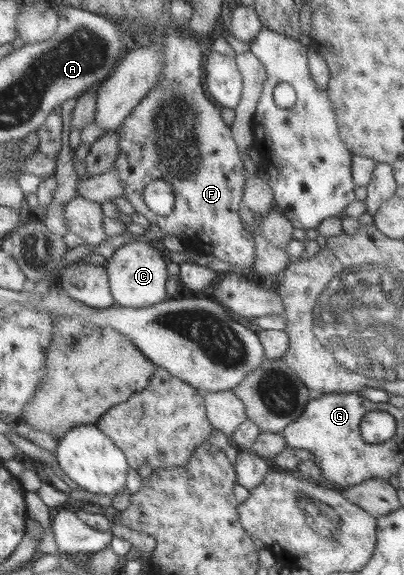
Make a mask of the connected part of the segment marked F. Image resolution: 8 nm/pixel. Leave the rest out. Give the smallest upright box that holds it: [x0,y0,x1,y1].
[114,28,256,275]

